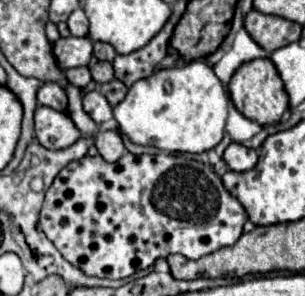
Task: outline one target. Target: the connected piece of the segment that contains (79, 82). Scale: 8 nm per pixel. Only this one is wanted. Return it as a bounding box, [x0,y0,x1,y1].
[64,66,92,88]

